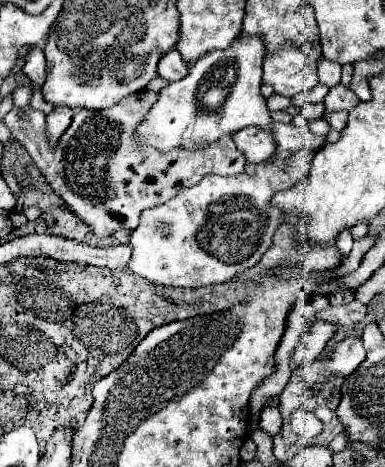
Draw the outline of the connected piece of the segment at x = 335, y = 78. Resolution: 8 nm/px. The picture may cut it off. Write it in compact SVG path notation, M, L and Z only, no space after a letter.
M320 60L318 78L320 78L320 82L324 82L328 86L336 86L336 84L340 84L340 70L342 70L342 66L338 66L336 62Z

